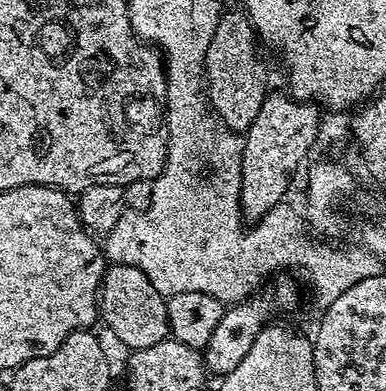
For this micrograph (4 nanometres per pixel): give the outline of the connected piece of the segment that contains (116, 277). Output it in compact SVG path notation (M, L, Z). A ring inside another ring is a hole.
M111 264L103 276L103 285L99 288L99 316L127 350L157 346L157 342L169 336L166 299L141 270L124 264Z

